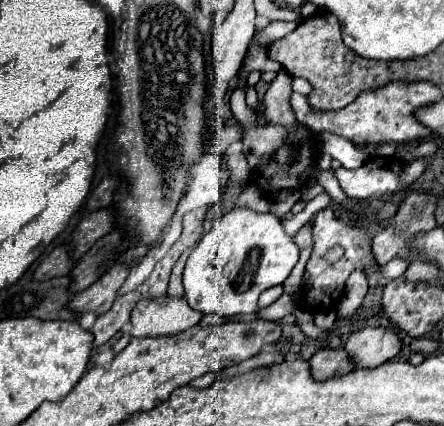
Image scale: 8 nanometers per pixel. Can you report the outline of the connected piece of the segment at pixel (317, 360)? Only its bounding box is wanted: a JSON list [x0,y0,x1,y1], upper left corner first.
[310,349,354,381]

